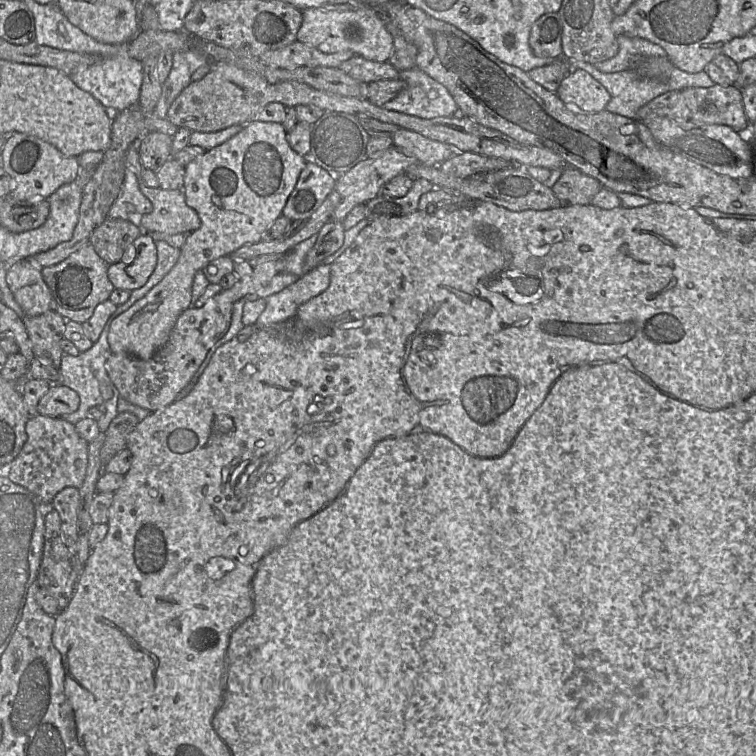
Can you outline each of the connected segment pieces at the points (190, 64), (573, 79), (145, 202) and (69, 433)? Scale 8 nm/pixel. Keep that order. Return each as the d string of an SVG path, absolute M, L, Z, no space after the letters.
M195 47L186 51L174 52L172 68L162 84L162 93L153 114L158 118L166 119L171 104L192 82L192 74L208 63L210 61L207 56Z
M572 69L556 94L568 106L589 113L606 109L611 98L608 90L583 69Z
M126 167L121 193L111 206L108 218L128 220L135 226L141 227L142 217L152 210L151 201L139 188L137 176Z
M40 414L31 416L25 425L27 441L18 456L9 464L3 466L8 472L8 478L31 493L37 495L45 505L52 506L55 495L66 487L79 489L85 479L88 466L89 443L82 439L75 425L66 421L63 417L48 417Z

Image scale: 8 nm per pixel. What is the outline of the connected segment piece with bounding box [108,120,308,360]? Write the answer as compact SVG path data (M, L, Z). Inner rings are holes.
M259 120L244 125L235 136L192 160L185 167L183 191L187 205L197 212L201 226L187 234L176 264L164 278L113 320L108 333L111 352L125 353L143 360L151 358L168 341L178 317L192 307L192 284L196 272L214 259L230 256L244 245L262 241L264 232L282 216L283 208L307 161L307 157L299 155L290 147L287 131L281 123Z

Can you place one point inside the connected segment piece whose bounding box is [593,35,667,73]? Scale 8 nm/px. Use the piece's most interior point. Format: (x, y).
(631, 49)

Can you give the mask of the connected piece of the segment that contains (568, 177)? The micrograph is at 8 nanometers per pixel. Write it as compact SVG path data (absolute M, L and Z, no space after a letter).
M566 167L557 182L551 187L563 205L591 204L593 197L603 187L594 177L575 167Z

